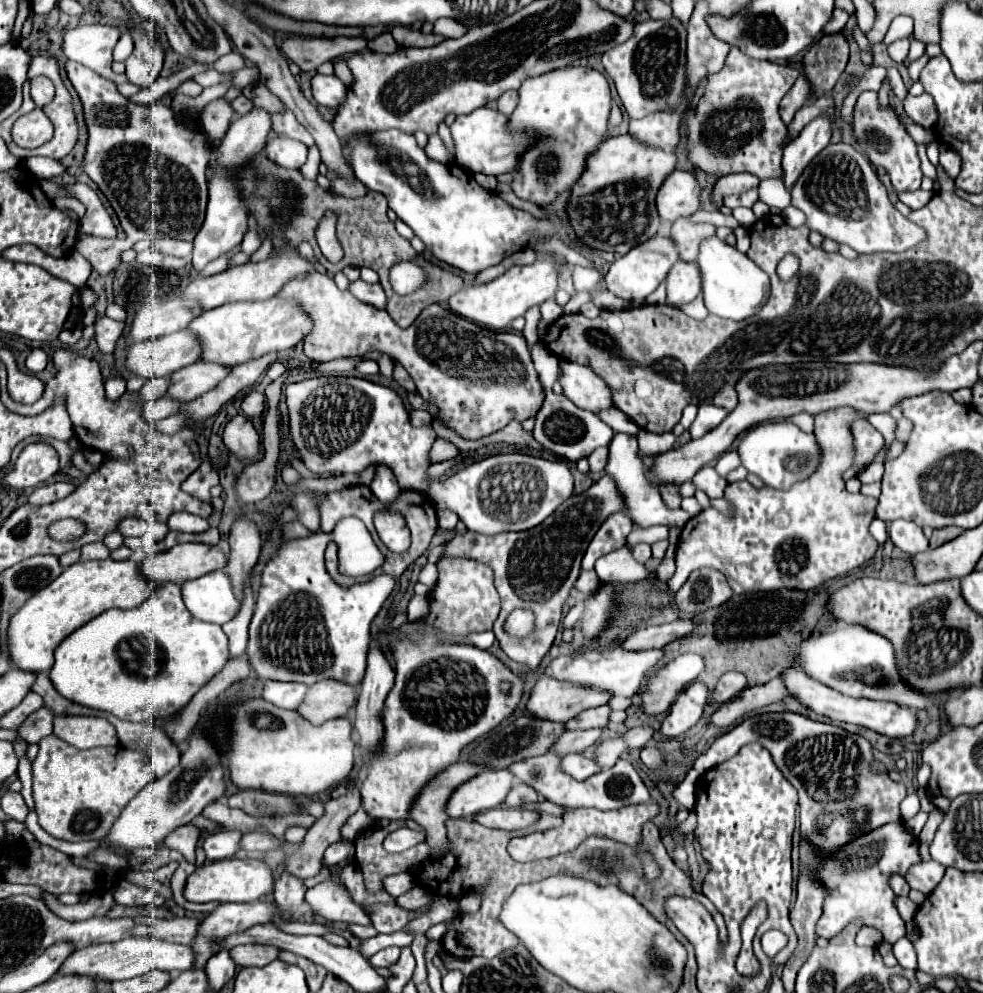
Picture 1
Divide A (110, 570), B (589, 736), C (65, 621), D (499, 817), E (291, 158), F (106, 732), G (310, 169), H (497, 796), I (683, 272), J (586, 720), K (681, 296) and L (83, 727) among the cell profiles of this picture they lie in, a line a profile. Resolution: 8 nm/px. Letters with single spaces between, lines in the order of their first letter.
A C
B
D
E
F L
G
H
I K
J

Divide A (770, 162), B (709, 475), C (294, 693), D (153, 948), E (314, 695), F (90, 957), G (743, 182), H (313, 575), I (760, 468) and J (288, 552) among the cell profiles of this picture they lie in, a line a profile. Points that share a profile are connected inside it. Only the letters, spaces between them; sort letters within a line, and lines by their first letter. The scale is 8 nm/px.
A
B
C
D F
E
G
H J
I

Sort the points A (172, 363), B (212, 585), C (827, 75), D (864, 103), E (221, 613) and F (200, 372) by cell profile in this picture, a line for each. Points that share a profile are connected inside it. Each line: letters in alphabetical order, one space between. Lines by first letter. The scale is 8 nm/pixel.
A
B E
C
D
F

